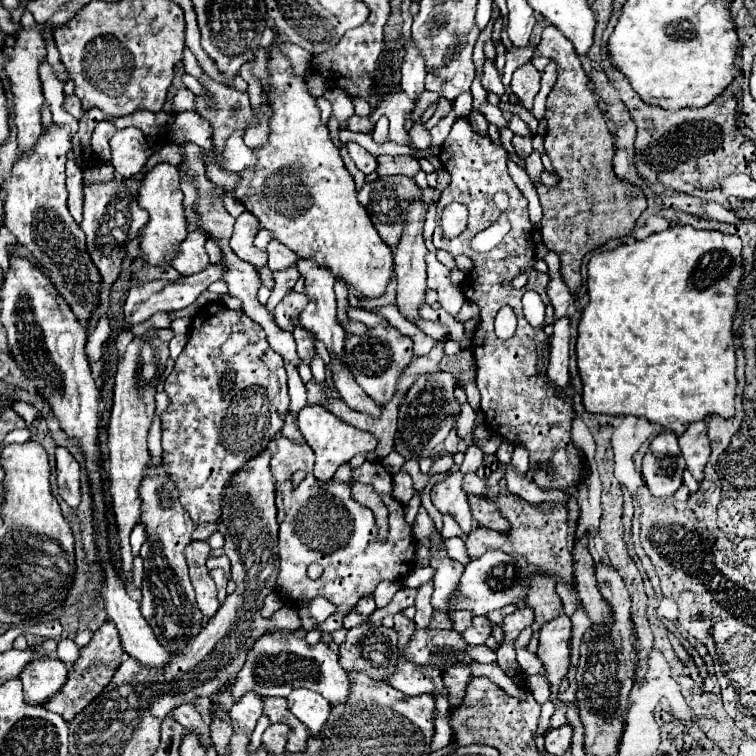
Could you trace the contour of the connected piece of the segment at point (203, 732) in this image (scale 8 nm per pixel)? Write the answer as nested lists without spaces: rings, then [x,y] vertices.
[[[186,702],[186,704],[180,704],[180,708],[176,708],[172,712],[172,716],[176,718],[176,722],[180,722],[190,734],[196,734],[200,744],[204,748],[212,748],[212,738],[210,738],[210,726],[202,720],[200,712],[194,708],[194,704]]]

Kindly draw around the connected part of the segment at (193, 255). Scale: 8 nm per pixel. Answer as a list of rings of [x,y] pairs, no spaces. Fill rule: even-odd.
[[[188,232],[184,244],[180,244],[180,252],[176,256],[176,260],[172,262],[172,266],[182,274],[182,276],[190,276],[196,272],[202,272],[210,260],[206,254],[206,234],[204,232]]]

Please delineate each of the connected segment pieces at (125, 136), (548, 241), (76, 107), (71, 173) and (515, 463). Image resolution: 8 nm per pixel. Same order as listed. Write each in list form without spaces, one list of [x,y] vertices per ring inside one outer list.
[[[128,127],[118,130],[110,138],[111,163],[115,171],[124,178],[138,174],[154,152],[147,148],[149,144],[140,129]]]
[[[546,24],[534,54],[550,56],[558,66],[558,80],[546,100],[548,132],[544,136],[544,148],[556,174],[560,176],[560,184],[544,186],[540,182],[542,162],[534,160],[536,154],[528,156],[530,160],[526,162],[526,172],[536,182],[544,210],[540,226],[544,244],[560,256],[562,280],[572,294],[578,294],[582,284],[580,264],[584,256],[604,246],[608,240],[630,234],[636,220],[646,210],[646,196],[640,186],[620,180],[614,174],[614,136],[608,130],[608,120],[598,104],[596,92],[588,88],[590,78],[582,68],[574,44],[560,32],[560,28]]]
[[[70,94],[70,96],[64,96],[64,106],[62,106],[68,114],[72,114],[74,118],[82,118],[82,114],[84,114],[84,108],[82,108],[82,104],[80,104],[80,98],[76,98],[74,94]]]
[[[68,152],[66,162],[66,188],[68,188],[68,210],[74,220],[82,222],[82,204],[84,204],[84,184],[82,184],[82,170],[74,160],[74,152]]]
[[[516,446],[514,454],[512,454],[512,468],[516,468],[520,474],[528,472],[528,452],[524,446]]]

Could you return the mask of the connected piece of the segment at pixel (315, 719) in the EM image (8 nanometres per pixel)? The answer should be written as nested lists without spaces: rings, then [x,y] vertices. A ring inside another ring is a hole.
[[[304,688],[294,690],[288,696],[288,708],[314,736],[322,732],[322,728],[330,716],[328,700],[324,700],[318,692],[304,690]]]

